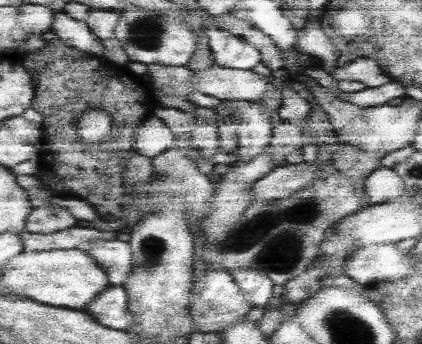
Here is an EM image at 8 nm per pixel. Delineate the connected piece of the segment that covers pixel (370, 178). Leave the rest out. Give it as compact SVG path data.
M381 167L364 177L362 190L373 204L393 201L405 193L405 185L393 169Z

